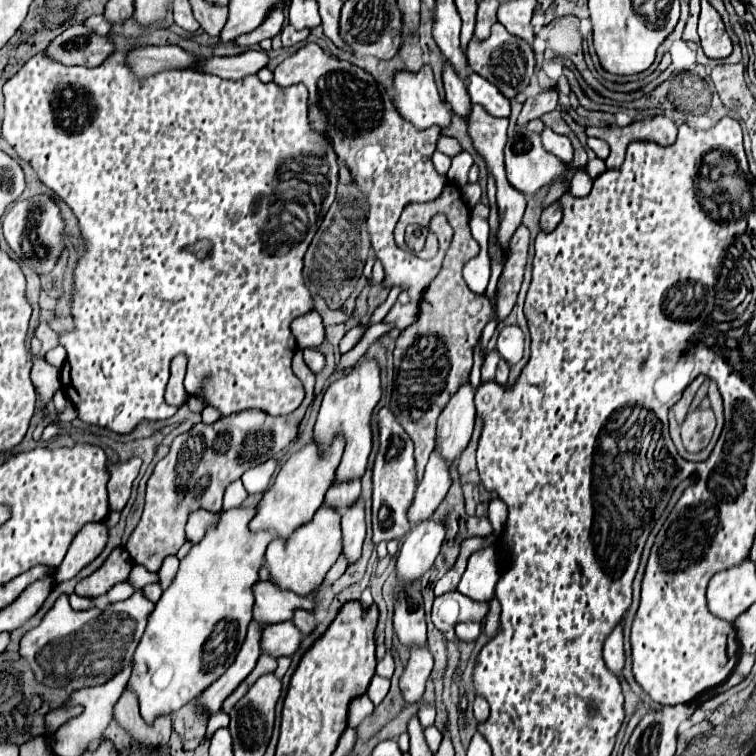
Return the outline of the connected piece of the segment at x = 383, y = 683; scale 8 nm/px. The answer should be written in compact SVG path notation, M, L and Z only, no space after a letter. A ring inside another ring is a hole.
M373 675L371 682L369 683L369 689L367 689L367 695L369 695L369 699L371 699L375 705L379 705L379 703L383 701L383 697L387 695L389 688L389 679Z

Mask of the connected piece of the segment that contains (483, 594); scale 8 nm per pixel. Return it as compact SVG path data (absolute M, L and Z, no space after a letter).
M497 547L475 551L469 557L467 569L461 577L457 591L461 591L463 595L469 595L475 601L489 601L493 597L499 573L501 573L501 567L499 567Z

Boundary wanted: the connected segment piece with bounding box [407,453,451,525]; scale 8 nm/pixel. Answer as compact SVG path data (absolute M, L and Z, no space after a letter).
M431 453L429 463L425 467L423 481L419 483L419 487L415 491L415 499L407 513L409 523L417 525L419 521L429 519L433 515L433 511L437 509L437 505L447 495L449 487L451 487L449 465L437 453Z

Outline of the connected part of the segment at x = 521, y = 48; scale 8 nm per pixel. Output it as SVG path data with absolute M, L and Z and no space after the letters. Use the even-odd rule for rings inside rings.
M495 23L491 27L491 35L485 41L471 39L465 55L467 55L467 61L469 61L471 69L475 73L479 73L481 77L485 77L487 81L491 81L507 99L511 99L519 91L523 91L529 85L531 77L533 77L535 57L533 57L531 45L525 43L523 39L511 35L501 23Z

